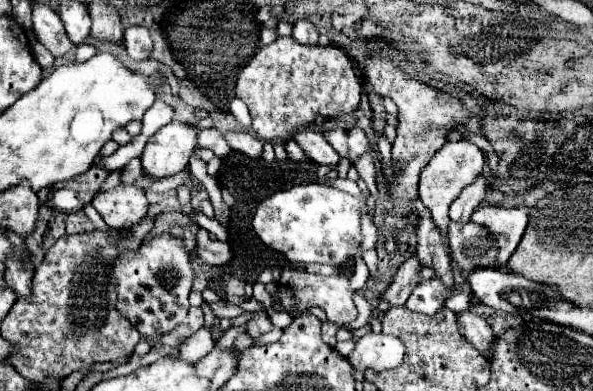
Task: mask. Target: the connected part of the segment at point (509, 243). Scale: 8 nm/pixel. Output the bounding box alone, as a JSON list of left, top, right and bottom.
[472,206,528,266]

